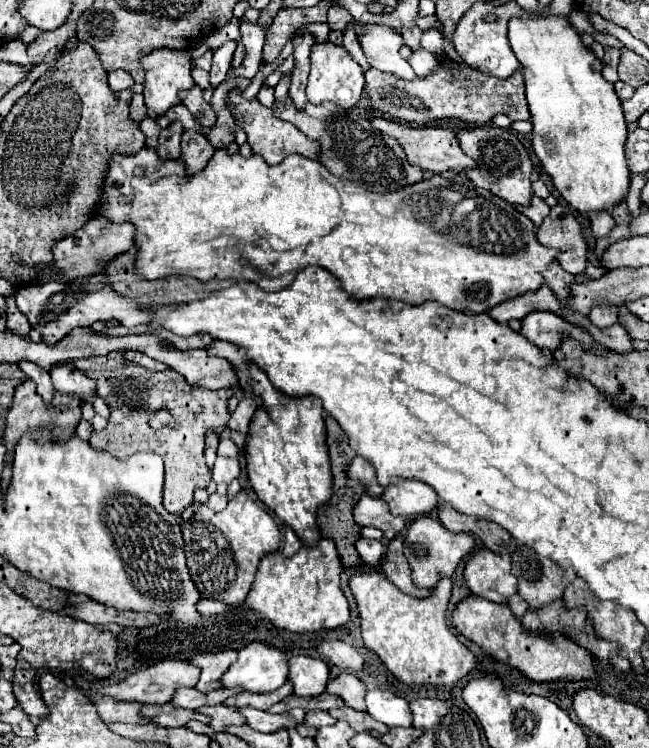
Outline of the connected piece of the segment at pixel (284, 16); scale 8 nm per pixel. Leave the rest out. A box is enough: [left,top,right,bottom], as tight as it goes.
[264,2,330,64]

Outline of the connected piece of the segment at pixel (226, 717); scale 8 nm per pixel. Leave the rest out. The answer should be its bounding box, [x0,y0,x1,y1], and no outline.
[196,704,244,732]

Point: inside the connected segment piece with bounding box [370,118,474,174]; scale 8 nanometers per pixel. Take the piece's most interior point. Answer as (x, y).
(436, 149)

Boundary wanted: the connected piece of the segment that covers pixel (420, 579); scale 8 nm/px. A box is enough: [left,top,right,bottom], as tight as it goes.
[404,516,476,588]

